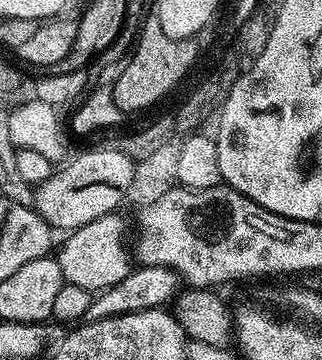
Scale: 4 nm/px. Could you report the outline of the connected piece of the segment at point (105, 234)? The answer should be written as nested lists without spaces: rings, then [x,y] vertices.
[[[120,213],[99,216],[99,220],[91,220],[91,224],[83,224],[83,228],[72,231],[69,238],[56,251],[55,257],[61,266],[65,281],[79,284],[79,288],[87,288],[90,292],[100,292],[119,284],[123,276],[131,269],[131,246],[125,243],[125,222]]]

